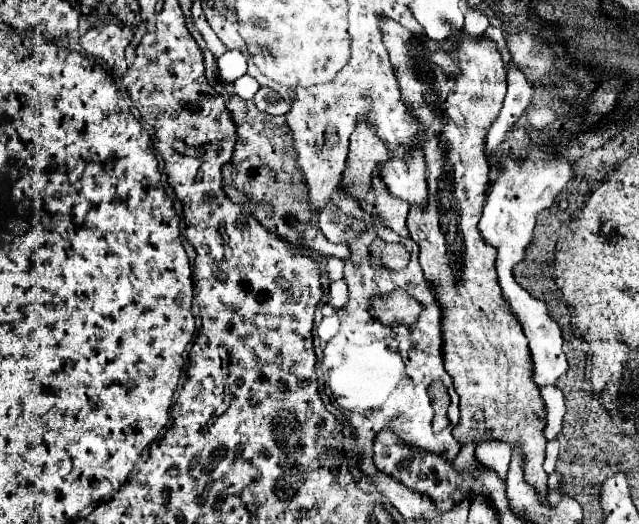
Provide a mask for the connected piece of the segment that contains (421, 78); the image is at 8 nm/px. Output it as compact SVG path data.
M384 19L380 23L384 45L390 53L390 61L396 69L400 91L404 101L410 105L412 113L424 123L424 155L428 167L428 207L426 211L410 207L408 231L410 237L420 247L420 265L426 281L432 285L434 297L442 309L442 359L444 369L454 381L454 389L460 397L460 423L452 429L454 439L460 445L484 443L484 441L504 441L512 447L520 447L524 455L524 477L548 507L548 475L542 469L544 463L544 415L546 407L540 397L538 385L532 381L532 359L528 353L528 339L522 333L520 323L512 317L502 289L496 277L496 249L484 243L478 221L482 217L482 207L488 189L488 161L484 153L484 137L494 117L498 115L504 95L506 95L506 69L492 41L480 41L480 37L462 37L462 45L452 49L450 55L462 65L462 75L458 79L448 79L432 61L430 51L422 45L420 37L412 35L400 23Z

